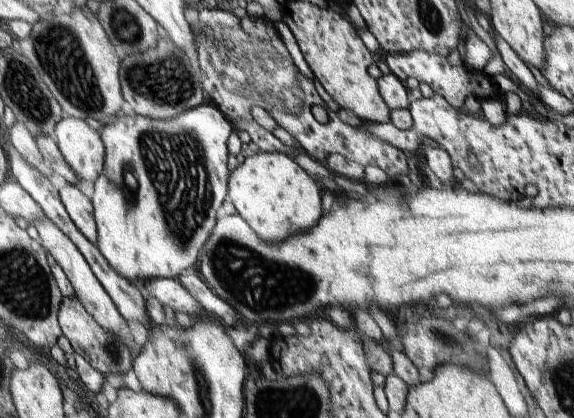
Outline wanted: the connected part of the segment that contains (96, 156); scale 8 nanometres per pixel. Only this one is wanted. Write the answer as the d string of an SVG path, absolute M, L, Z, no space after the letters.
M66 115L56 124L54 133L55 138L58 138L58 145L62 149L63 158L66 159L78 180L81 182L97 181L106 166L106 147L101 134L97 134L93 128L89 128L85 120Z

